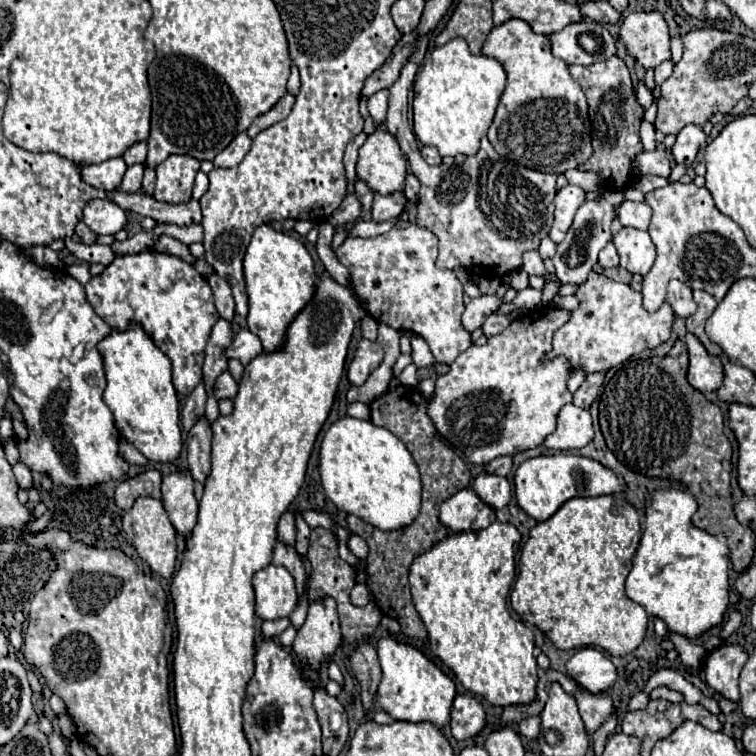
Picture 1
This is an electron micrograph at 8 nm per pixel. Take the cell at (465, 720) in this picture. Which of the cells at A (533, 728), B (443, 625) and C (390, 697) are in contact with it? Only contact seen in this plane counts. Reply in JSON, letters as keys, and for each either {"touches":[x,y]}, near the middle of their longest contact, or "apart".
{"A":"apart","B":{"touches":[475,695]},"C":{"touches":[450,709]}}

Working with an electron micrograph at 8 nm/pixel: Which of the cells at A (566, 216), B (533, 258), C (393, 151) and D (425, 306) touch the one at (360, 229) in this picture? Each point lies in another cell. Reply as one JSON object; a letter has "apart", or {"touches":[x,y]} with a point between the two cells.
{"A":"apart","B":"apart","C":"apart","D":{"touches":[372,236]}}

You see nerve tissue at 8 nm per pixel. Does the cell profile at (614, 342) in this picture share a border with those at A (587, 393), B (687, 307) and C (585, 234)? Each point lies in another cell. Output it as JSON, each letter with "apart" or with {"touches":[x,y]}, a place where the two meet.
{"A":{"touches":[595,372]},"B":{"touches":[671,308]},"C":{"touches":[586,277]}}

